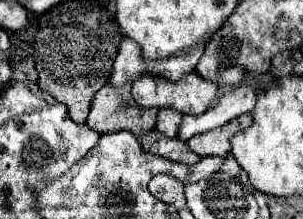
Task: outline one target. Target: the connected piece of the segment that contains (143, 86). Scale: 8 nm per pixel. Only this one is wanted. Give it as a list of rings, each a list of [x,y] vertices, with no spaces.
[[[191,72],[177,82],[169,82],[165,78],[157,78],[157,76],[141,76],[133,82],[131,94],[133,94],[133,100],[137,102],[137,106],[141,106],[141,108],[157,108],[157,110],[173,108],[181,114],[199,116],[205,110],[209,110],[213,106],[213,102],[217,100],[217,86],[209,80],[205,82],[205,78],[201,78],[197,72]]]

